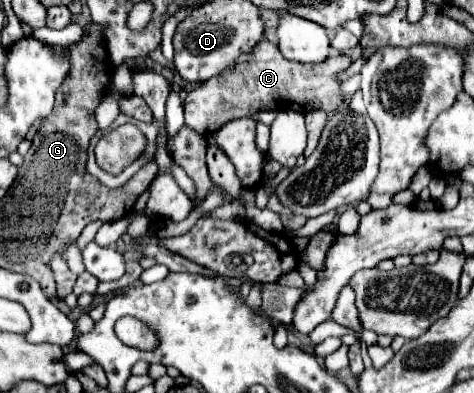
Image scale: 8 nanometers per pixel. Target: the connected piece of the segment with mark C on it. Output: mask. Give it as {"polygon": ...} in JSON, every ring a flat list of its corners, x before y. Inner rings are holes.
{"polygon":[[264,33,262,39,254,45,252,53,240,55,240,59,236,59,234,69,222,71,220,75,196,85,188,93,188,97,184,99,186,125,194,131,200,131,202,135,212,135,224,123,238,117,248,117,254,111,336,111,346,101,342,95,342,81,338,79,338,75,350,69,350,65,352,55,338,51,332,51,322,63,288,61]]}

